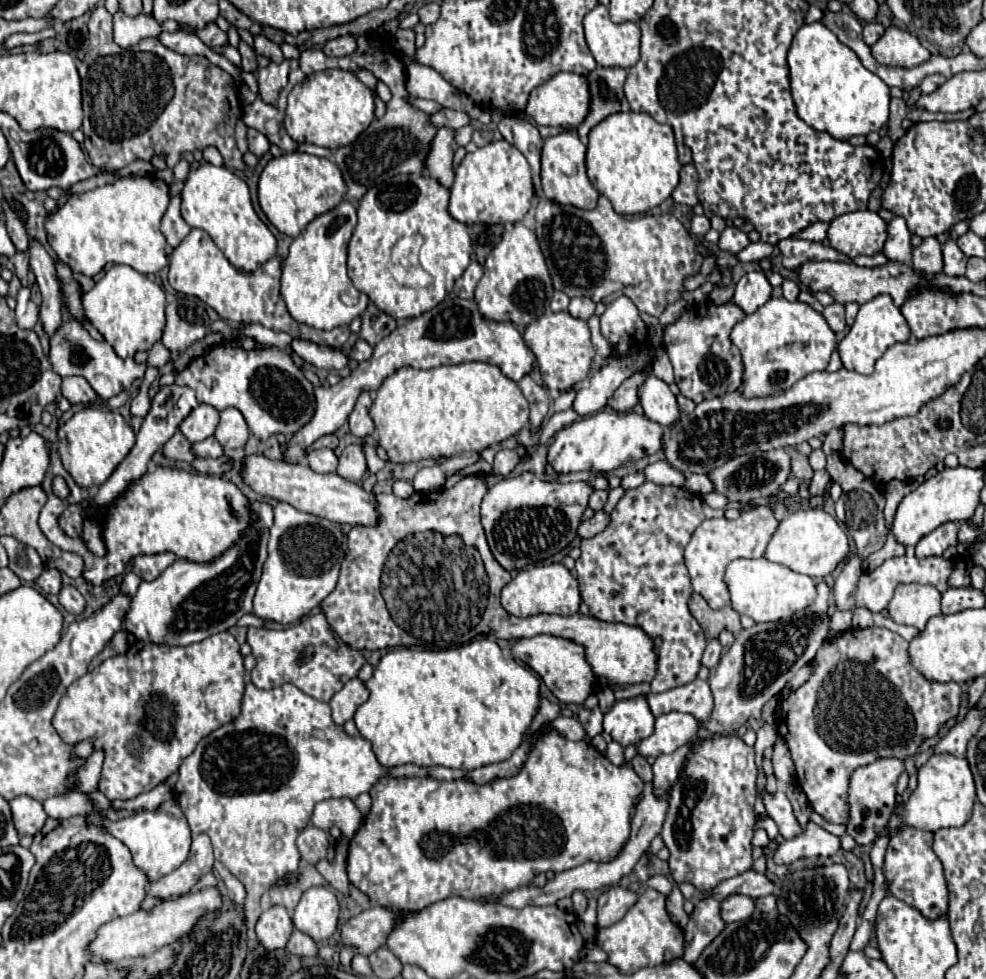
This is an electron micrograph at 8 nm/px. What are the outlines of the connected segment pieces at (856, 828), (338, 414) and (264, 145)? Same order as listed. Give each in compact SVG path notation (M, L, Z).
M878 759L870 765L864 765L854 771L850 779L848 789L848 805L850 805L850 821L846 823L848 835L856 839L858 845L870 845L874 843L880 833L884 831L896 803L896 783L898 777L904 773L904 761L902 759Z
M446 297L438 307L398 323L398 327L384 337L376 347L374 355L368 361L362 361L348 377L344 377L334 387L318 387L316 389L316 413L312 421L300 429L286 447L286 461L298 463L304 459L304 451L320 437L334 433L342 423L348 419L358 395L362 391L376 391L380 389L382 381L392 375L400 367L414 367L414 369L432 369L438 365L448 363L466 363L466 361L484 361L502 369L506 377L512 381L520 381L524 375L530 373L534 363L534 353L526 347L522 335L514 327L514 323L496 323L486 321L476 301L466 301L460 297Z
M248 129L248 149L256 155L262 157L268 149L270 149L270 141L266 139L266 135L262 135L256 129Z

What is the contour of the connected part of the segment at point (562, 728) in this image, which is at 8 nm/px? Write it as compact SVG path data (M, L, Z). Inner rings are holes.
M556 717L554 721L550 721L550 725L546 725L550 729L556 729L560 735L564 735L566 739L572 741L582 741L586 739L586 733L582 729L582 725L574 719L574 717Z

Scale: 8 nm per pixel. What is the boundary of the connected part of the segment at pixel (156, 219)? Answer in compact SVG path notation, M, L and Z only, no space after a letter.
M120 177L104 187L70 195L58 211L48 213L44 223L48 243L60 261L86 277L94 277L106 263L124 263L144 275L158 273L168 265L166 237L160 231L168 201L168 185L158 177Z

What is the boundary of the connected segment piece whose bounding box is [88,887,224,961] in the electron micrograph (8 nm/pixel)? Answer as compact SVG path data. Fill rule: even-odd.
M208 887L208 889L200 889L194 893L186 893L180 895L178 899L172 901L162 901L160 905L156 905L150 911L136 911L132 915L126 917L118 917L106 925L100 927L96 939L90 943L90 953L96 959L102 961L122 961L122 959L132 959L132 957L144 957L150 955L154 951L158 951L164 945L176 943L178 939L190 935L194 931L194 927L198 925L198 921L212 911L222 909L224 901L222 901L222 893L218 887Z

